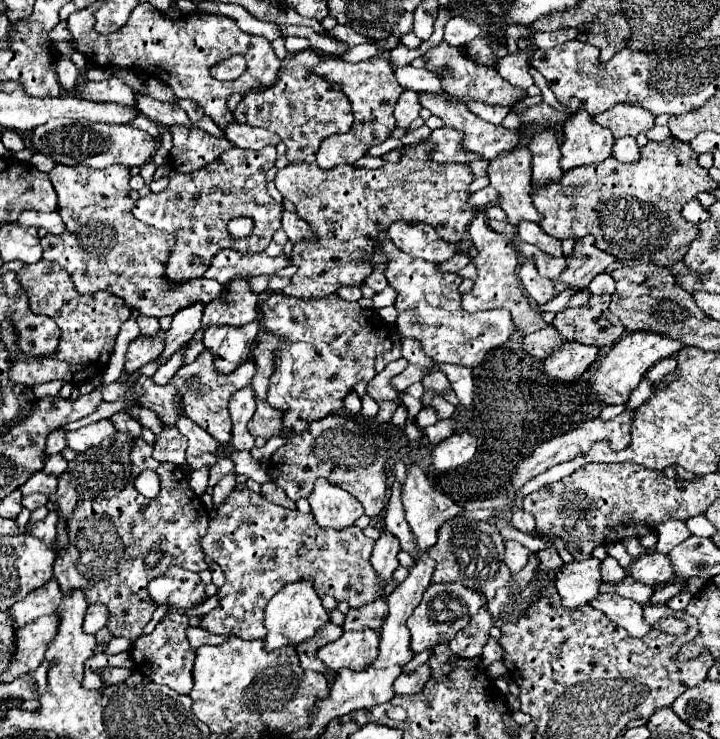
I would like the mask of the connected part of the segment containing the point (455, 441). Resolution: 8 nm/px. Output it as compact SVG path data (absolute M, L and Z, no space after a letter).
M463 431L463 433L453 433L451 437L447 437L445 441L441 441L439 445L433 447L431 451L431 459L433 459L433 467L439 473L445 473L449 469L457 469L461 465L465 465L477 449L477 439L475 435Z

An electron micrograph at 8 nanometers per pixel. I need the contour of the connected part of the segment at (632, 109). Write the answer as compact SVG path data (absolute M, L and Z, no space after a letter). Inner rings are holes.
M619 103L613 105L611 109L599 113L593 117L595 123L601 127L607 127L615 139L631 135L637 137L639 133L647 133L655 125L655 115L641 105L631 105L631 103Z

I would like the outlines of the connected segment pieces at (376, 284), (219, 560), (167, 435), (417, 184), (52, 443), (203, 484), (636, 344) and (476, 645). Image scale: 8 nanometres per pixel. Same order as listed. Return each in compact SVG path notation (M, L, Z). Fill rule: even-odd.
M373 271L367 279L365 279L365 285L369 285L375 293L379 293L379 291L383 291L389 283L387 283L387 279L385 279L385 275L383 275L383 271Z
M235 485L231 495L217 507L213 521L209 523L209 531L205 537L199 539L199 543L203 553L211 561L215 561L225 573L225 585L217 593L219 605L211 609L207 615L203 615L203 619L199 621L199 627L215 635L263 639L267 633L263 629L265 605L281 587L299 579L311 579L315 583L315 591L319 593L319 597L331 595L337 601L347 601L349 607L361 607L371 603L373 599L385 597L383 587L379 587L379 579L375 577L375 571L369 563L375 541L365 537L359 527L353 525L341 531L323 529L315 523L315 517L311 513L301 513L297 509L289 511L285 507L279 507L267 501L261 493L253 493L247 485Z
M161 425L161 427L163 427L163 431L157 435L157 441L155 434L150 429L143 427L142 438L153 445L153 457L157 461L185 465L187 439L179 433L179 429L175 425Z
M431 141L409 145L409 151L403 151L399 163L385 163L379 169L355 169L353 165L339 165L331 171L323 171L317 163L293 163L285 169L279 169L275 177L279 193L295 205L297 215L311 225L315 237L313 241L295 243L291 259L297 265L297 273L283 289L283 295L297 299L321 299L337 293L343 285L361 285L363 279L373 271L373 263L369 259L373 255L379 235L385 233L393 221L399 219L425 221L427 225L433 225L437 229L443 241L459 245L477 213L477 209L469 203L469 185L473 183L475 175L471 173L469 165L439 165L431 157L433 151L435 145Z
M61 429L51 431L49 437L47 437L47 443L45 443L45 455L61 453L61 451L65 449L65 441L63 441L63 437L65 437L65 431L61 431Z
M201 467L201 469L193 469L189 473L189 485L195 491L195 495L203 495L207 489L207 479L209 479L209 469Z
M635 331L635 333L627 333L625 337L621 337L613 349L609 351L609 355L603 359L603 363L599 365L599 371L595 373L595 379L591 383L591 397L585 395L585 399L593 405L619 405L619 403L627 403L629 393L639 385L639 381L643 379L643 375L661 359L665 357L673 357L677 351L681 351L685 345L679 339L669 339L667 335L659 335L659 333L651 333L651 331Z
M483 607L479 609L479 613L469 621L469 625L465 629L461 629L451 641L449 641L449 649L463 659L475 659L481 657L483 647L489 639L489 629L493 627L493 617L491 613Z

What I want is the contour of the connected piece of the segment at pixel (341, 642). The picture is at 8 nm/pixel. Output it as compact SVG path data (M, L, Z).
M371 629L361 631L345 631L337 641L321 647L317 657L327 665L331 671L339 669L365 669L377 657L379 637Z

